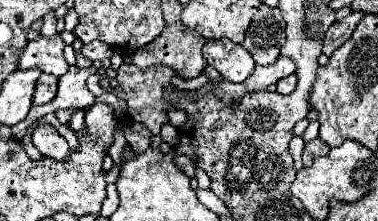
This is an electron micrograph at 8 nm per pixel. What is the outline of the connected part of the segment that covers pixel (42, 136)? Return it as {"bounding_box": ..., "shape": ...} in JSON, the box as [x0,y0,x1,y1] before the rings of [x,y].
{"bounding_box":[31,125,71,159],"shape":[[[39,125],[35,131],[33,131],[33,137],[31,137],[31,143],[45,155],[45,157],[51,157],[51,159],[65,159],[71,149],[67,145],[67,141],[59,135],[59,131],[53,127],[53,125]]]}

